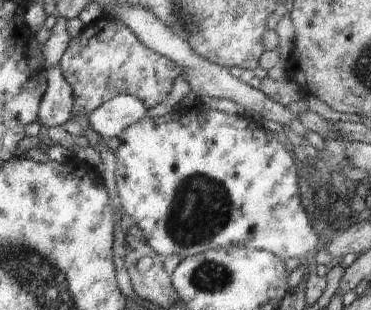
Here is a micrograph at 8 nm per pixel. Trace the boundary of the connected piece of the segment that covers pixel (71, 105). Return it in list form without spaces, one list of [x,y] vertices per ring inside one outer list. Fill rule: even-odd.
[[[62,63],[46,71],[49,77],[48,93],[45,94],[40,113],[40,122],[47,129],[61,128],[67,121],[75,119],[76,95],[67,79]]]

